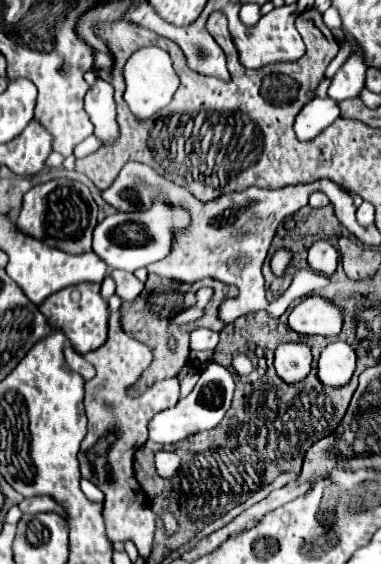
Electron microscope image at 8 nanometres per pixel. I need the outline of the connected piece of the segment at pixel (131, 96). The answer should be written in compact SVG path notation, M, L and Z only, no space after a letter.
M149 46L149 48L141 48L137 50L125 64L125 82L127 82L127 90L125 90L125 102L129 104L131 112L137 118L150 118L156 112L167 106L179 86L177 82L177 74L171 66L171 58L165 50Z

